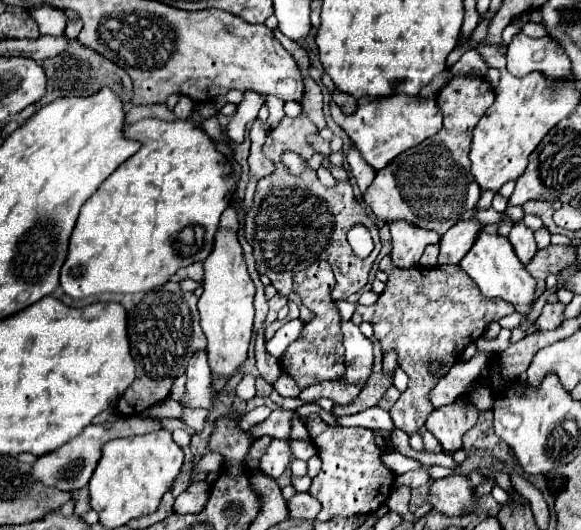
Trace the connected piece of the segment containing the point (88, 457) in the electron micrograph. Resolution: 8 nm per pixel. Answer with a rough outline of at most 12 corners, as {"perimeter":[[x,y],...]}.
{"perimeter":[[122,417],[88,425],[50,451],[30,475],[60,491],[88,485],[102,445],[160,429]]}

